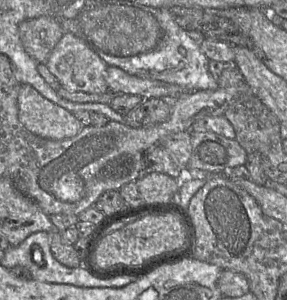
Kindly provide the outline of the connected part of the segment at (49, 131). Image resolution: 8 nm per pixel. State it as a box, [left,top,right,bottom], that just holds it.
[18,84,84,140]

